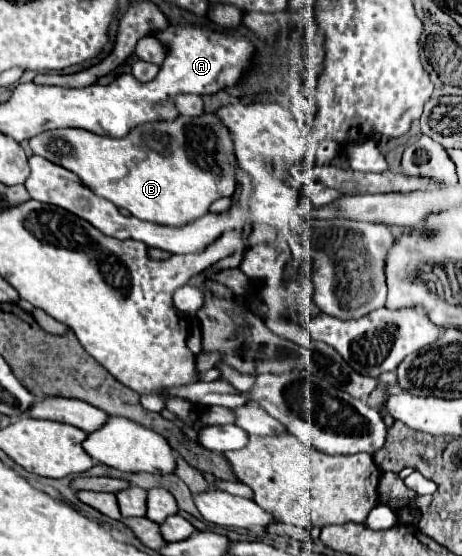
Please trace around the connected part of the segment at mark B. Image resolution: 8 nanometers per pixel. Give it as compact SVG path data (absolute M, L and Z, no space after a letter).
M203 114L199 118L177 116L171 122L141 124L133 128L123 138L105 138L81 128L61 128L47 130L29 140L33 154L47 158L49 162L61 164L63 168L75 172L97 196L111 200L117 208L129 210L135 218L165 224L183 226L203 214L217 198L231 198L235 192L231 158L235 154L229 130L217 120L215 114Z

